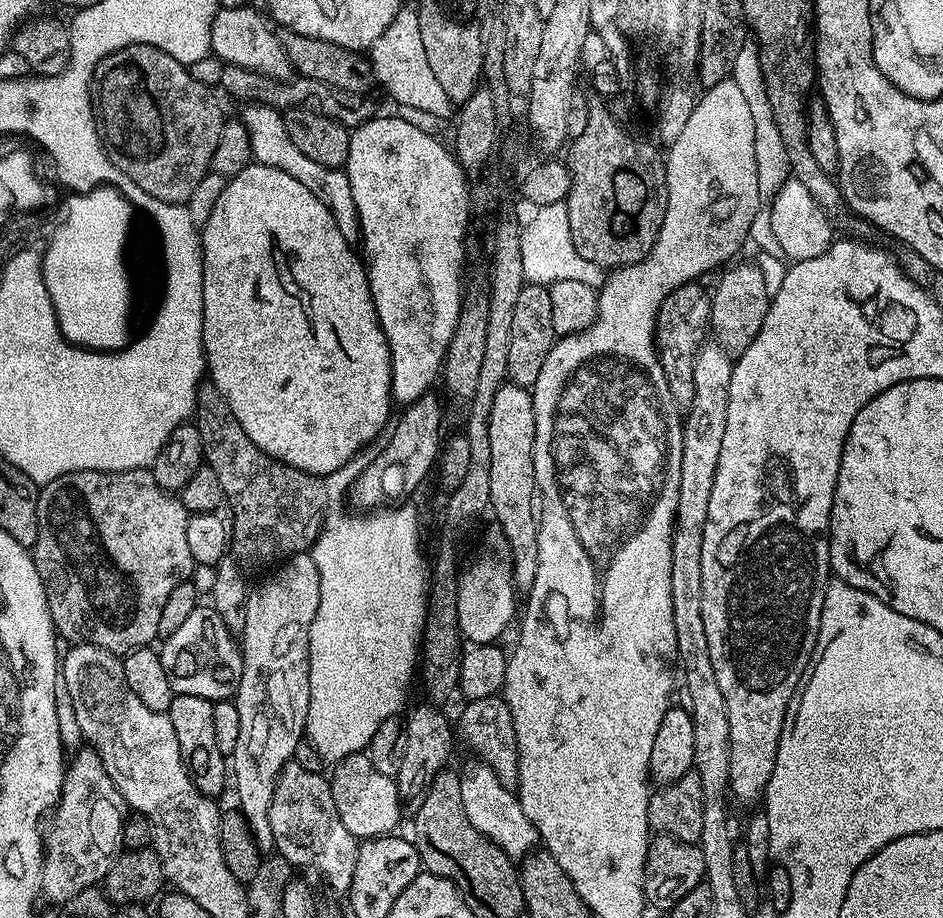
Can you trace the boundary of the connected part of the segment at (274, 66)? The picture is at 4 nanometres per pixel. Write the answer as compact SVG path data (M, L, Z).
M251 6L217 9L211 24L211 48L227 64L242 66L258 74L266 74L275 80L286 80L294 69L286 50L282 50L280 37L273 25L257 9Z

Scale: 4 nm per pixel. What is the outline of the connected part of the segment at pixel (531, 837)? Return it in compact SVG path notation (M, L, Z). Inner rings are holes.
M476 762L476 765L467 773L461 775L462 806L466 809L466 818L470 818L474 830L486 834L490 842L494 842L503 852L513 858L523 858L537 847L538 837L536 827L526 818L520 805L520 798L515 791L506 786L494 774L490 764Z

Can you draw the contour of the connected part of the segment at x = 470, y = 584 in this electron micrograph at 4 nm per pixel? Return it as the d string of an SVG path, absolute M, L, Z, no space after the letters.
M495 522L489 524L489 528L484 532L484 537L482 537L480 540L480 545L473 550L472 557L470 557L468 560L468 565L466 565L465 568L463 565L458 572L460 578L460 581L458 582L458 626L460 627L461 637L463 637L463 639L467 641L469 645L497 643L497 641L501 639L499 636L511 626L512 619L514 619L514 624L514 621L518 616L518 608L516 612L516 599L518 599L518 593L516 591L516 583L514 582L514 562L512 561L512 555L510 554L510 542L506 542L506 534L502 534L502 526L500 524Z

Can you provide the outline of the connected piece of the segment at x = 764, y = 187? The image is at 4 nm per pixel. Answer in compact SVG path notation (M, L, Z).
M749 38L744 40L738 56L735 58L731 79L742 90L746 102L750 105L750 114L754 117L754 154L757 167L758 190L763 199L770 200L788 179L791 168L786 153L786 146L783 145L782 134L778 131L773 110L770 107L769 95L766 94L766 86L763 82L760 82L758 48L755 39Z

